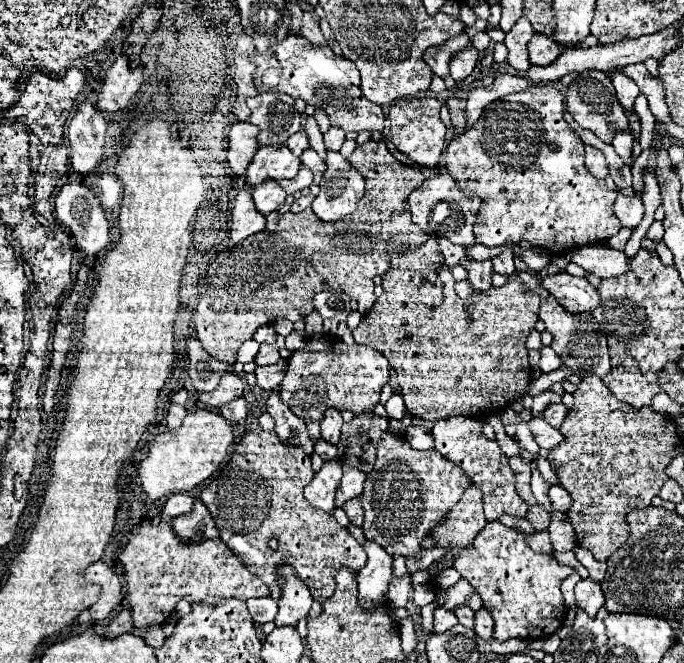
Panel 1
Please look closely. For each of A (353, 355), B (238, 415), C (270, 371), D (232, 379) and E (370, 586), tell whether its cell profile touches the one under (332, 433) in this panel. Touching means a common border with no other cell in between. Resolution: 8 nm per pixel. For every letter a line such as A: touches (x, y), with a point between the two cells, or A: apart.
A: touches (328, 409)
B: apart
C: apart
D: apart
E: apart

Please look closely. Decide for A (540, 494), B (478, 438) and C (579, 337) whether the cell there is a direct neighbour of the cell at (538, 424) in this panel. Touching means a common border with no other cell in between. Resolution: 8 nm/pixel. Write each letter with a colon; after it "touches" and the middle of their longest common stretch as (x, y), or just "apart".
A: apart
B: apart
C: apart

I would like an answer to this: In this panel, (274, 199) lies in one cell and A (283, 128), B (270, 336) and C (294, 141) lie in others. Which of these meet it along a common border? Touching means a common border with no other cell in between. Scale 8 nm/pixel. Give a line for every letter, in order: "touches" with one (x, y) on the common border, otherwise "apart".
A: apart
B: apart
C: apart

